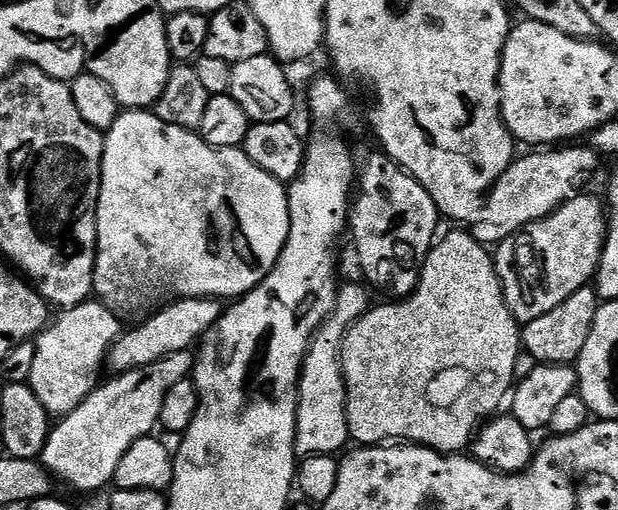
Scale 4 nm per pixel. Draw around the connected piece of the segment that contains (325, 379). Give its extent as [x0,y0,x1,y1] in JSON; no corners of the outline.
[295,284,369,458]

